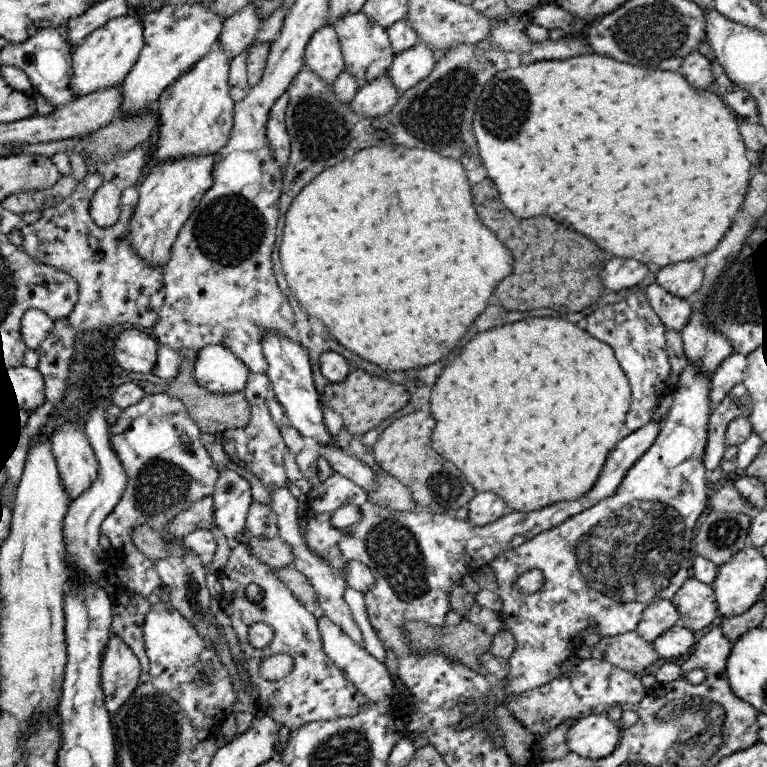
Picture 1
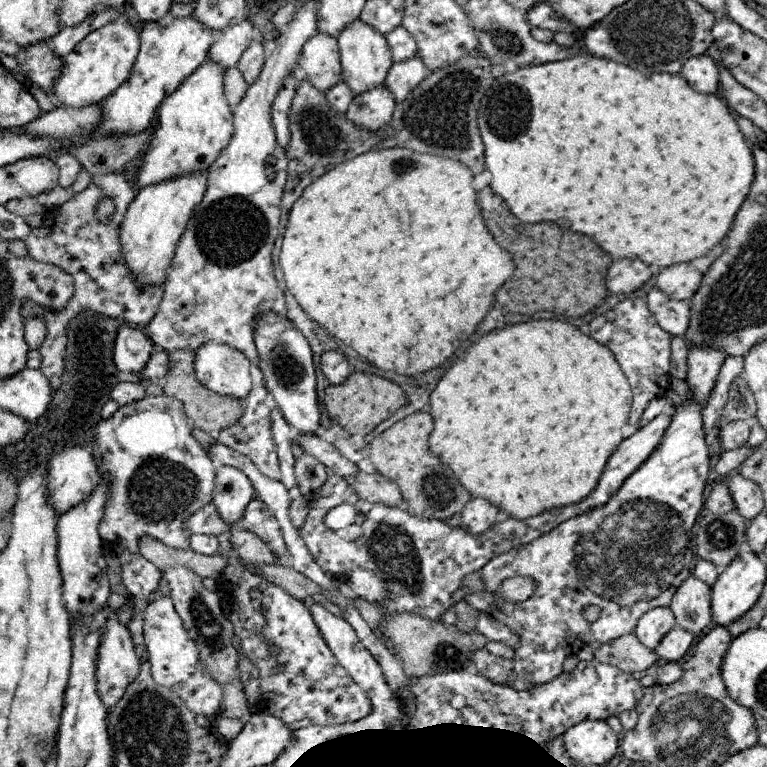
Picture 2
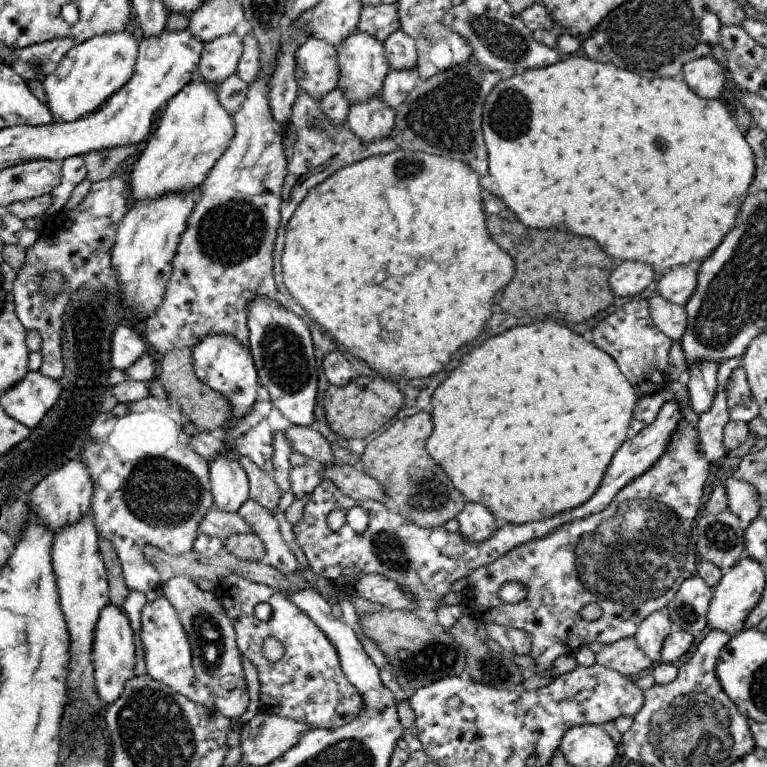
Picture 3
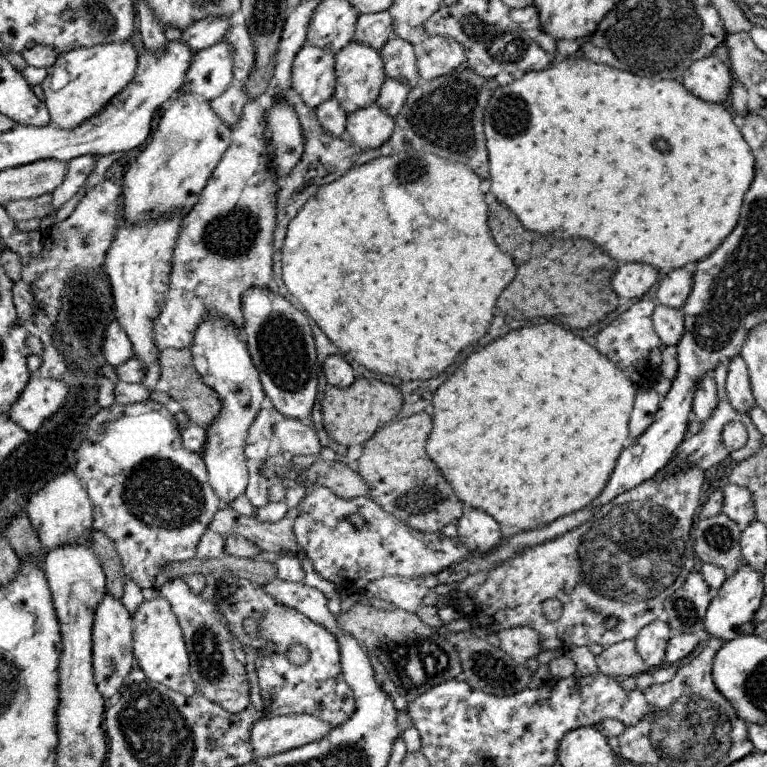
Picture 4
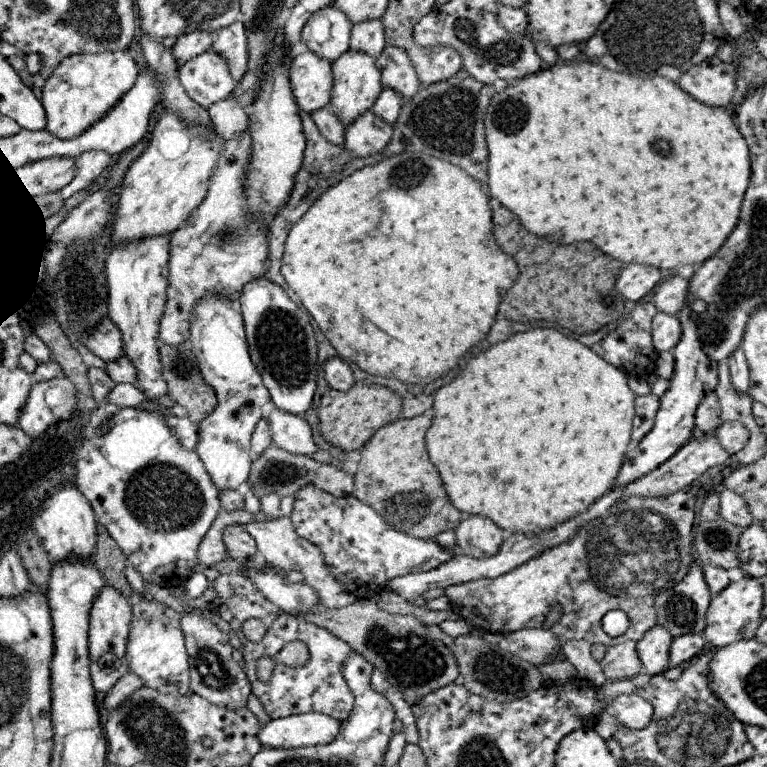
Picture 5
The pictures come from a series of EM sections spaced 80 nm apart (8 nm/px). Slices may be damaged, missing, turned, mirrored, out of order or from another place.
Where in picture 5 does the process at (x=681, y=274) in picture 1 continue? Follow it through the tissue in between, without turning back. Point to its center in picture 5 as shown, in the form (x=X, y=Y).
(x=670, y=298)

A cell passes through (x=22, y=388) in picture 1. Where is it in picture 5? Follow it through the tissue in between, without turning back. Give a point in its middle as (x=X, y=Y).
(x=51, y=402)

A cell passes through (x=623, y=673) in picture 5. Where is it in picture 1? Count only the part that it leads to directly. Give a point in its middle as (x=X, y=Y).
(x=631, y=652)

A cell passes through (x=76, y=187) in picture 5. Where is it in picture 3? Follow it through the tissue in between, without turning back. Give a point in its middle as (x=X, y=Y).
(x=74, y=170)

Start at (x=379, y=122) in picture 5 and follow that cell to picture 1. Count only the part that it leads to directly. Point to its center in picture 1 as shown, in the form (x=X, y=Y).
(x=377, y=98)

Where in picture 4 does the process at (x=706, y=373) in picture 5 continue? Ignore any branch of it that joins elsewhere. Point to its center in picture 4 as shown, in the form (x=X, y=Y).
(x=755, y=277)

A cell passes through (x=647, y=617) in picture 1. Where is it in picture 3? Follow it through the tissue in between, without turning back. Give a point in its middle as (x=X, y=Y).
(x=651, y=637)

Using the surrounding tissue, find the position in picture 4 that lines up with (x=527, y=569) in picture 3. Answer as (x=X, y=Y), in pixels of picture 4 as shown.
(x=527, y=569)

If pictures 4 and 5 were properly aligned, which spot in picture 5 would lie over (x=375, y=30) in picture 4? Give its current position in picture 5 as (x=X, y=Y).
(x=375, y=30)

